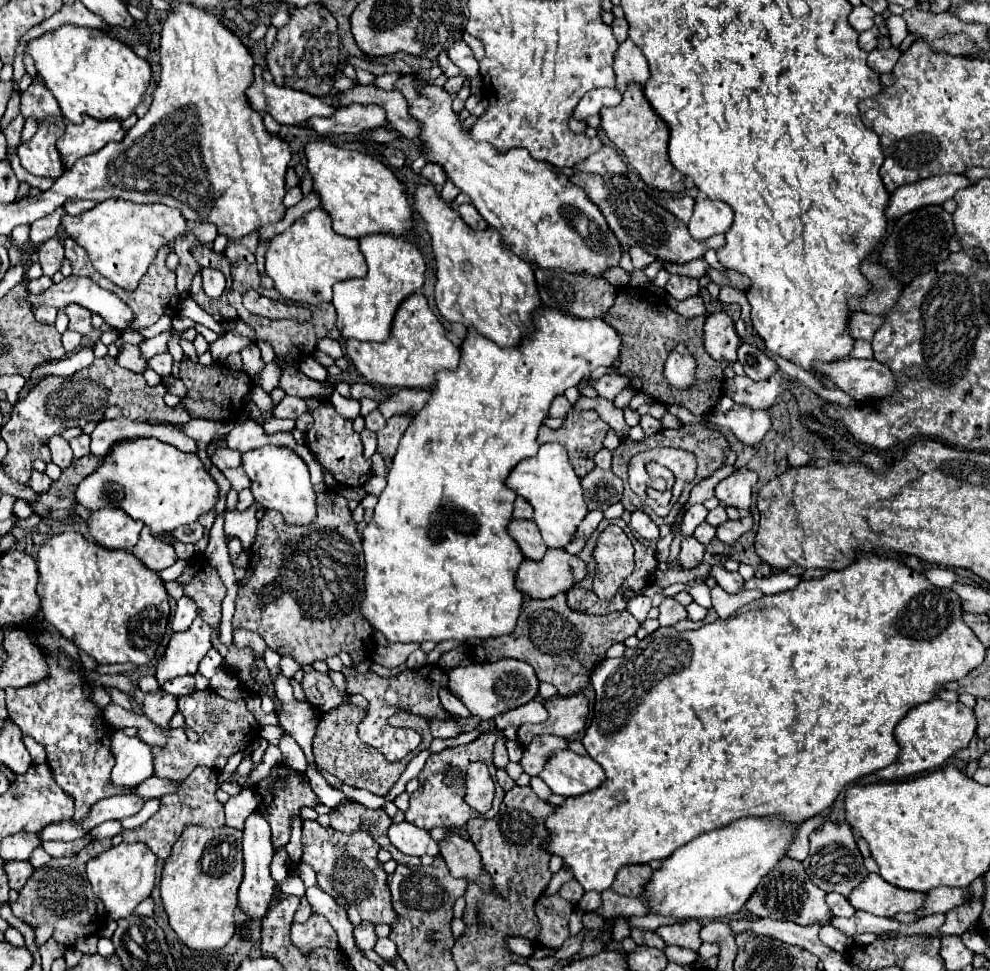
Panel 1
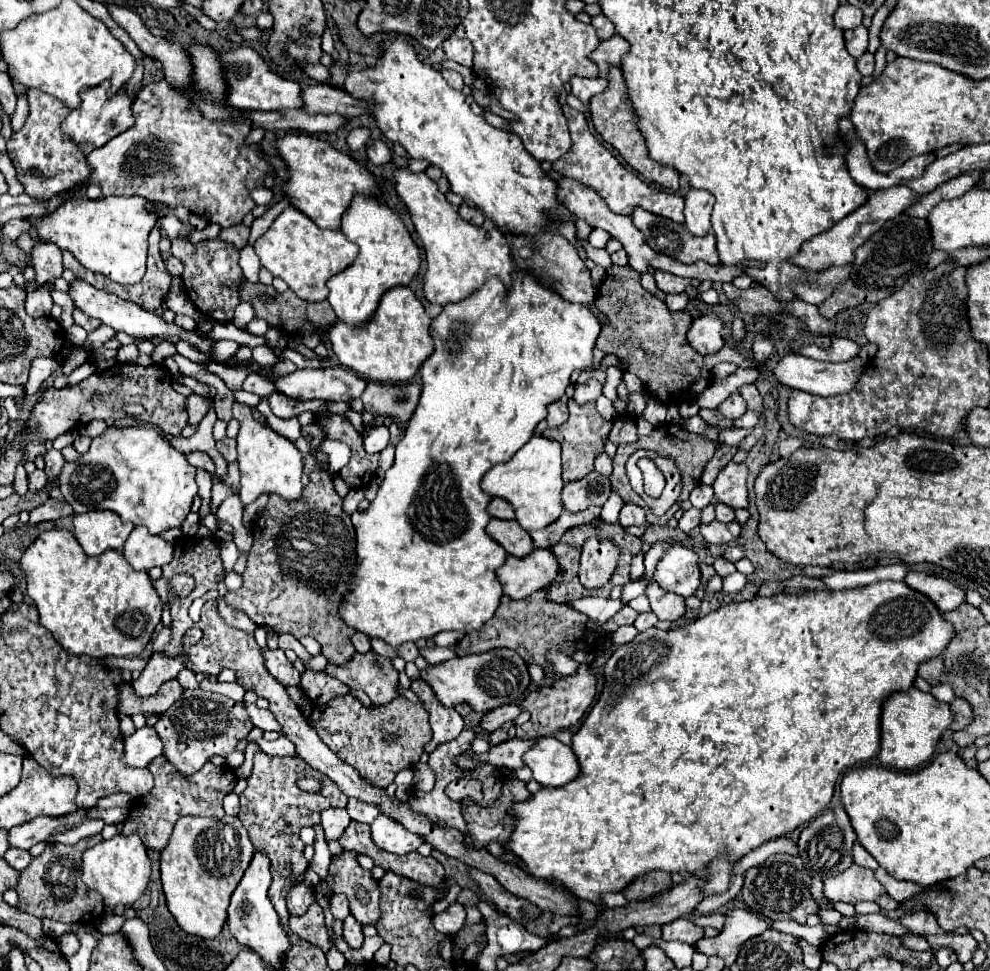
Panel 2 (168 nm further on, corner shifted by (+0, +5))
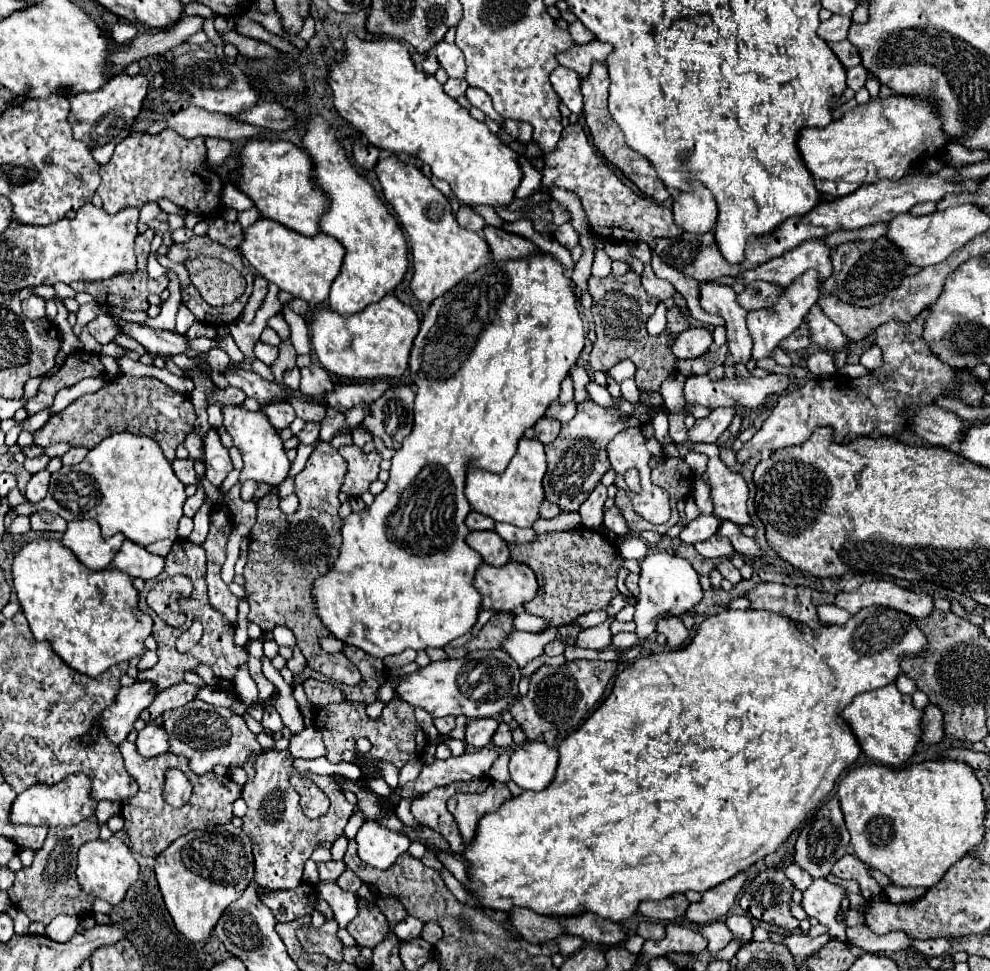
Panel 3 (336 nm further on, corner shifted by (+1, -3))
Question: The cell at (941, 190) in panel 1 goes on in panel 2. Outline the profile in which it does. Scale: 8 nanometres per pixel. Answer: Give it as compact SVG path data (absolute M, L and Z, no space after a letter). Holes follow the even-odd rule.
M895 185L895 187L889 187L889 189L871 191L869 201L863 207L859 207L851 215L847 215L845 219L835 223L829 231L813 237L809 243L803 245L803 249L791 261L795 265L811 269L811 271L823 271L823 269L829 269L833 265L851 263L853 261L853 251L861 243L865 243L865 239L869 239L869 235L877 233L883 227L885 221L895 219L897 215L901 215L905 209L909 209L919 199L921 199L921 195L913 195L913 191L909 191L909 187L905 187L905 185Z

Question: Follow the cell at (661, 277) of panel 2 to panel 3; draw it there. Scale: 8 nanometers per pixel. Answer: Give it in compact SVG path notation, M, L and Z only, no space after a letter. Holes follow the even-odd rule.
M646 263L646 265L644 265L644 271L642 271L640 279L642 279L642 287L646 289L646 293L648 293L648 295L658 297L660 301L670 299L670 297L674 297L674 293L676 293L676 289L674 289L668 281L658 279L658 277L654 275L654 271L652 271L650 263Z

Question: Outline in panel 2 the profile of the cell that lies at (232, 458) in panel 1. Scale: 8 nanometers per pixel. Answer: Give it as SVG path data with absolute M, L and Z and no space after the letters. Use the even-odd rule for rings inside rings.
M195 451L195 453L189 453L187 459L189 459L189 463L193 463L197 469L205 469L205 471L209 471L209 473L215 473L215 463L213 463L213 459L211 459L207 453Z

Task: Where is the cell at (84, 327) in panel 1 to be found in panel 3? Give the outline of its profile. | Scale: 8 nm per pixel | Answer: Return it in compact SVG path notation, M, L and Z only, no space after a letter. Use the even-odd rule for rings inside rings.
M98 315L94 321L88 323L88 329L90 329L92 337L102 345L114 341L114 337L120 333L118 325L112 321L110 315Z

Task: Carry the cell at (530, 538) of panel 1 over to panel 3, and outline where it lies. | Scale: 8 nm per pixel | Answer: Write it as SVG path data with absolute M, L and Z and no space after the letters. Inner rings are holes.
M472 531L466 537L466 543L482 555L482 561L494 567L502 567L510 561L508 545L502 537L498 537L494 531Z

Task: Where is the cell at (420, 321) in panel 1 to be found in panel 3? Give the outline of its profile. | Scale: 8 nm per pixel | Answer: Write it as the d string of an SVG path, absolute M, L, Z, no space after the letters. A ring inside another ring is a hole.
M392 293L368 305L356 315L338 315L332 309L318 309L310 321L310 343L326 371L350 379L400 379L408 369L412 341L420 321L412 307L400 303Z

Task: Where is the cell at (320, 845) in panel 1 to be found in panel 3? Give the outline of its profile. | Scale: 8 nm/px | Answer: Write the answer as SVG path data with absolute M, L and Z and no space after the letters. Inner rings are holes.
M360 903L358 917L348 925L348 933L362 947L376 947L388 935L390 927L384 913L378 907L368 907L368 903Z

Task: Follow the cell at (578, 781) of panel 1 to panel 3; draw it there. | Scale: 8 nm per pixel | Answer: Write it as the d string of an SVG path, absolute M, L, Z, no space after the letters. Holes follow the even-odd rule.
M526 741L524 745L518 745L508 763L512 781L530 791L546 789L556 775L556 767L558 751L544 741Z

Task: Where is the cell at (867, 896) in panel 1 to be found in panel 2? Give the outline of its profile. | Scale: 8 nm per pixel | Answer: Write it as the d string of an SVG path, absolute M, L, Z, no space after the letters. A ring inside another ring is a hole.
M851 865L845 873L825 879L823 885L829 901L861 903L861 901L877 901L883 895L887 897L885 887L875 879L873 871L861 865Z

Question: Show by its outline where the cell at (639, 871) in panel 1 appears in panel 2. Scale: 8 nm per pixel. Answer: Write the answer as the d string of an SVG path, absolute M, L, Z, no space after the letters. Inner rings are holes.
M649 871L645 875L639 875L629 887L625 887L623 895L627 901L631 899L649 899L651 895L657 895L661 891L667 891L671 887L671 877L665 871Z

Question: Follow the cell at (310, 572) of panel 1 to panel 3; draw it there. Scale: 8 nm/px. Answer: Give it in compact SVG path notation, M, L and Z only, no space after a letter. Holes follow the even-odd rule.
M318 441L306 467L294 477L294 493L300 499L300 507L294 515L284 515L278 507L278 495L268 493L258 501L256 523L250 531L250 555L252 559L244 567L246 591L250 613L248 619L254 621L264 633L272 631L276 625L288 627L298 647L302 649L308 665L322 675L344 683L358 685L360 671L342 655L326 653L320 647L320 637L330 635L322 621L314 615L314 601L310 595L312 581L324 575L340 551L340 487L346 475L344 457L326 441Z

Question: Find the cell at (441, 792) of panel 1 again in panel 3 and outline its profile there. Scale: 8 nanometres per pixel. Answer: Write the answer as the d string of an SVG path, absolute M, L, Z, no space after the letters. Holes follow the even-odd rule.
M450 783L446 787L436 787L430 793L418 797L410 809L416 817L416 821L424 827L430 827L432 831L440 833L448 845L452 853L462 853L464 851L464 841L458 833L458 825L454 821L454 817L448 813L446 803L452 795L456 793L466 793L470 791L470 783Z

